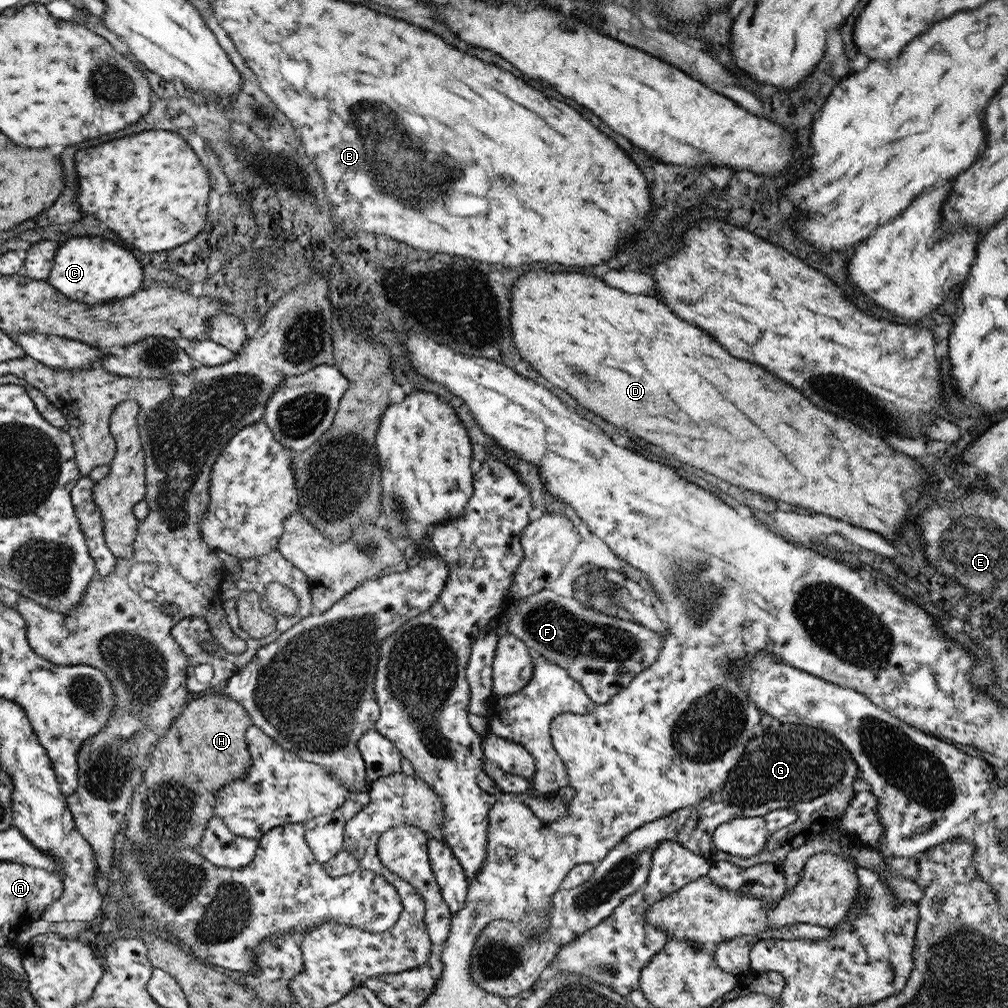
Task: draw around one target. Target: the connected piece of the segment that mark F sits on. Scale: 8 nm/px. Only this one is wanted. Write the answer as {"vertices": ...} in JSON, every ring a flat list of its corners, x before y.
{"vertices":[[549,587,526,596,517,606,508,610,505,624,506,632,524,641,532,655,544,656,549,662,564,668,573,680,579,681,581,688,595,706,608,702,613,695,627,687,636,675,652,666,664,646,664,637,643,625,629,622,623,617,605,616,600,612,585,608,574,597,559,596]]}

